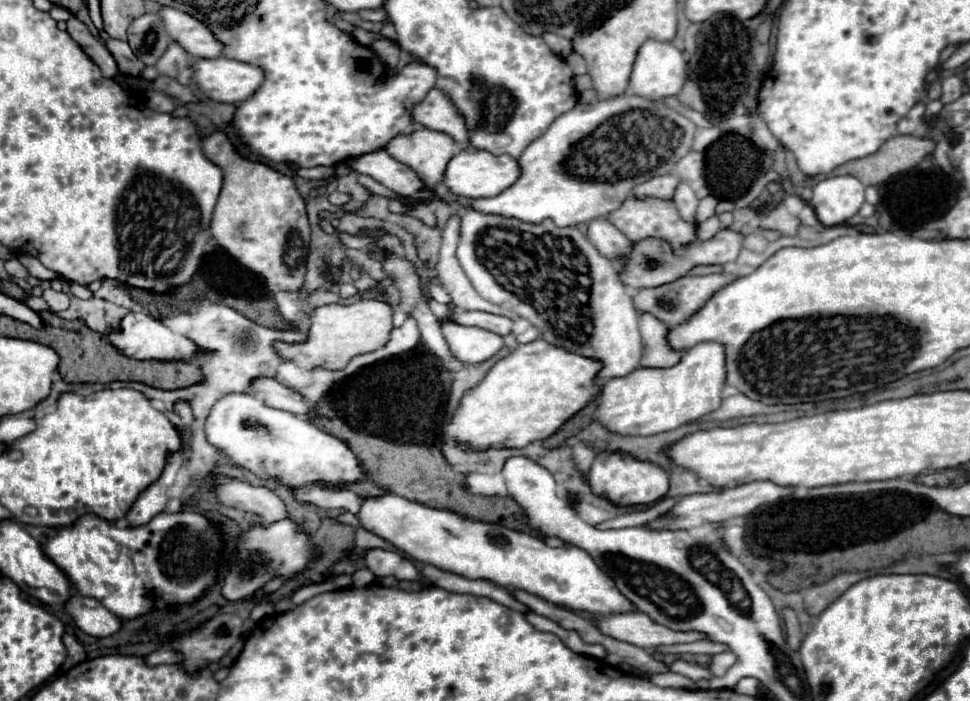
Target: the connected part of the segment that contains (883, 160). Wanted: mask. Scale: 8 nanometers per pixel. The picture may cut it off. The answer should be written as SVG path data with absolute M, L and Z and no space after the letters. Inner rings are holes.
M892 136L882 144L882 148L866 158L850 160L838 166L832 174L856 176L864 186L878 186L886 182L890 176L912 170L920 164L930 152L934 144L920 136Z

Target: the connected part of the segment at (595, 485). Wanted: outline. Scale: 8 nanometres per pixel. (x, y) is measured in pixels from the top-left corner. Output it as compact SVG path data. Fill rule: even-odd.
M620 452L598 454L588 472L588 484L596 496L604 496L616 506L656 504L668 494L668 474L664 468L652 462L638 460L632 454L620 454Z

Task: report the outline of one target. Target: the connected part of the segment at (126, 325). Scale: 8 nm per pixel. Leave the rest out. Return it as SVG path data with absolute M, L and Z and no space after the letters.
M130 312L116 326L118 326L118 332L108 332L108 336L110 336L112 344L118 344L118 348L130 358L138 358L138 360L186 360L186 362L192 362L192 354L196 352L196 348L194 348L194 344L190 344L190 340L186 340L184 336L164 328L158 320L154 320L152 316L148 316L144 312Z

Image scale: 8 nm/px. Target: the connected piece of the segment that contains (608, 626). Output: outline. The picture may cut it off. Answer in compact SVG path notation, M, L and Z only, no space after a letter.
M642 612L602 616L596 624L604 634L648 650L662 644L702 640L702 636L694 636L694 632L670 632L670 628L658 628L658 624L654 624L648 616L642 616Z

